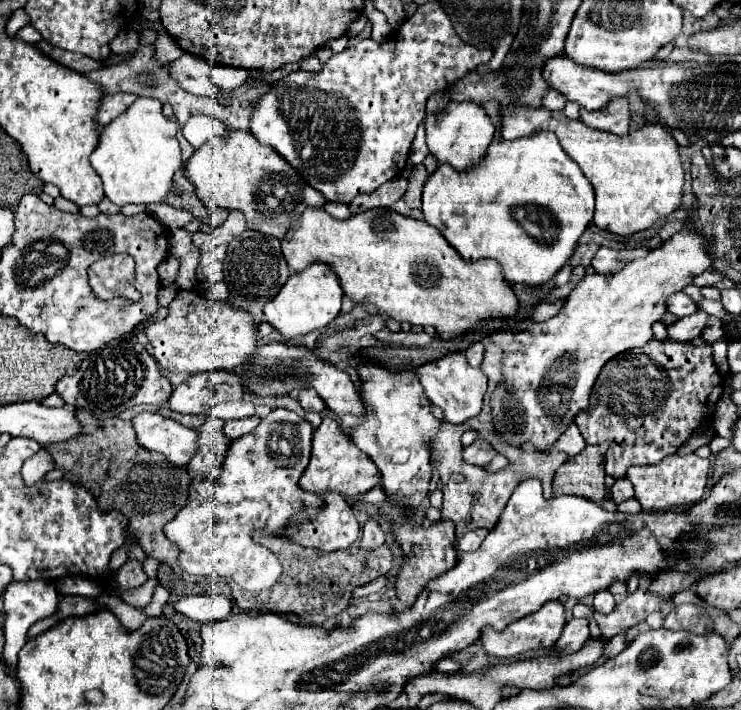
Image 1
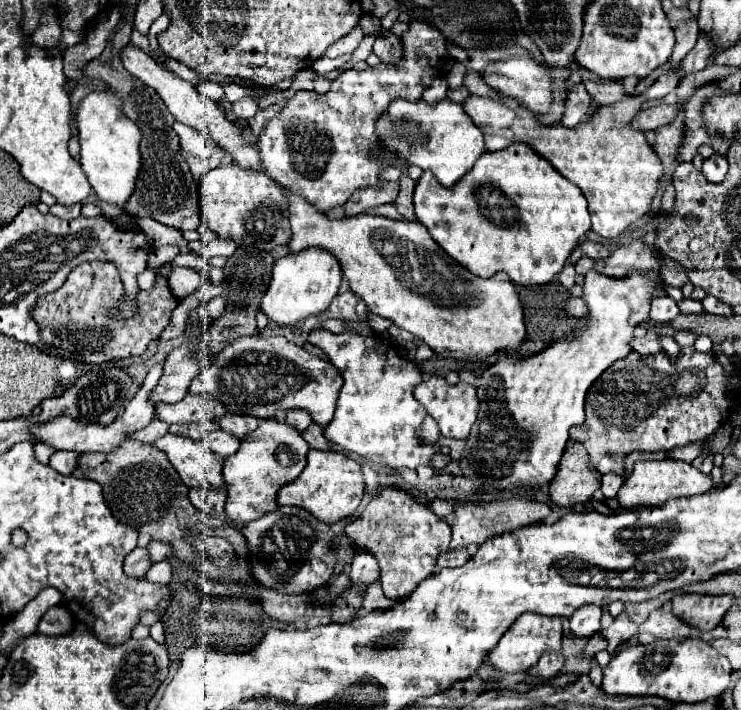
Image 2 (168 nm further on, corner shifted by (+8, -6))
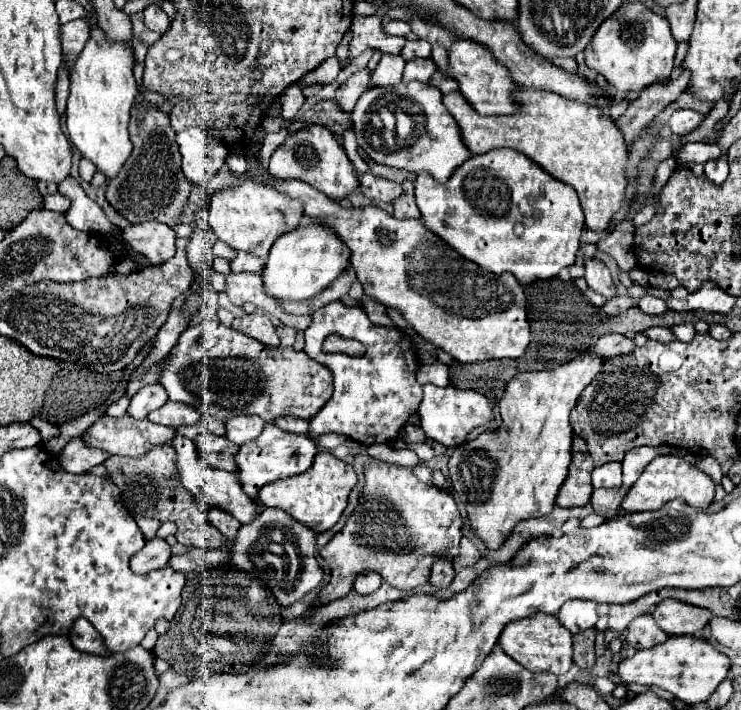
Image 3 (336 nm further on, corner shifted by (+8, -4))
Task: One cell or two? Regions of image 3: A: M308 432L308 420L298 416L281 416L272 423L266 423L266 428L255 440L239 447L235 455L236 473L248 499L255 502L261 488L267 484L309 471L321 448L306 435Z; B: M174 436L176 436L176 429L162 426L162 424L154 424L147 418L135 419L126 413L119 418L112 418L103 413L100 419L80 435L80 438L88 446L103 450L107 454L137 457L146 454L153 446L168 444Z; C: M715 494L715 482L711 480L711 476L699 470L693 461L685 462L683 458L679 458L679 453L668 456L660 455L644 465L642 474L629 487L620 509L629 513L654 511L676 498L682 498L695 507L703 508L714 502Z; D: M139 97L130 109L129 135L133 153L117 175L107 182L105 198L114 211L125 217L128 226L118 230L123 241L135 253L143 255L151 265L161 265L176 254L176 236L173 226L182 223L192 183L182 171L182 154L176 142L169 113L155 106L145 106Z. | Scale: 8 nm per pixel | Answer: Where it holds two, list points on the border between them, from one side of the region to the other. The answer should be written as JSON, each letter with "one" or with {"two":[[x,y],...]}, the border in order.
{"A":{"two":[[272,422],[286,431],[305,435]]},"B":"one","C":"one","D":{"two":[[128,223],[155,220],[168,225],[172,229]]}}

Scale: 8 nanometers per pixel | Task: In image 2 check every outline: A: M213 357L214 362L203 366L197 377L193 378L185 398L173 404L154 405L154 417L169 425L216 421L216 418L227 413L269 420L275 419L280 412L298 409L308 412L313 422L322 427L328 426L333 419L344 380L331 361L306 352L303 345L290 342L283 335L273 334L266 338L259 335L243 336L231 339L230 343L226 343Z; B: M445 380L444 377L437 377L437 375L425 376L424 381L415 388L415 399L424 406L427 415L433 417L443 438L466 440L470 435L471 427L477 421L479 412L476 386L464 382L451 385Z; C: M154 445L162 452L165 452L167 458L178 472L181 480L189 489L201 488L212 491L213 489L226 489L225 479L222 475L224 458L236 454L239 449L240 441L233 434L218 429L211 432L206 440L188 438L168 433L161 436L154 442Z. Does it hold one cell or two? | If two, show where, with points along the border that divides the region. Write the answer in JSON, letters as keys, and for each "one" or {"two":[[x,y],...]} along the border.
{"A":{"two":[[188,393],[216,399],[228,412]]},"B":"one","C":{"two":[[205,440],[209,448],[223,458]]}}

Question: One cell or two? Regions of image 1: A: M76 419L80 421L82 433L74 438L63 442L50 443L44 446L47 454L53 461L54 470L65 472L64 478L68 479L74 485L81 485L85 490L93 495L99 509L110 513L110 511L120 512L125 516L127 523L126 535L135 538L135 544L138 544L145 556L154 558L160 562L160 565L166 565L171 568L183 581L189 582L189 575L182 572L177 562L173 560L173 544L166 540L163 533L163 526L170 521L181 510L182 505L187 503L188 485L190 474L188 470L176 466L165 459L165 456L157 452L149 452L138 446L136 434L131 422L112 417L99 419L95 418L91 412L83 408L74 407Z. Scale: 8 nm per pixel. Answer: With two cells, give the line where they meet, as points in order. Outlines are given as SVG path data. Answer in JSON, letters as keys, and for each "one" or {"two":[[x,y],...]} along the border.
{"A":"one"}

